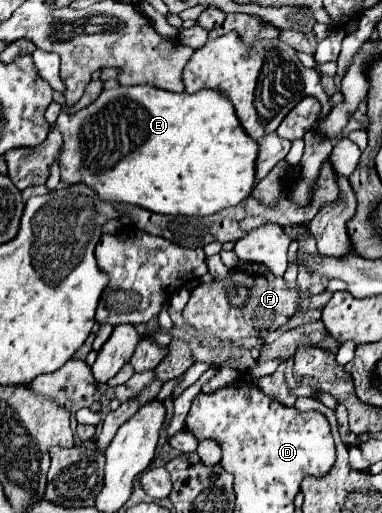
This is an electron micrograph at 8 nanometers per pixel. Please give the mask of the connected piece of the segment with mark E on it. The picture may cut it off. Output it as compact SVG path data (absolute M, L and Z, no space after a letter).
M135 85L135 87L117 87L117 89L109 89L103 91L89 107L81 109L79 113L61 113L57 117L57 121L53 123L53 127L59 127L65 147L67 149L77 149L79 151L63 151L61 155L61 181L65 185L71 183L85 183L89 187L93 187L99 195L99 199L103 201L123 201L123 203L131 203L131 205L139 205L147 211L153 213L161 213L161 215L185 215L185 217L205 217L205 215L213 215L217 211L223 211L227 207L239 205L243 199L247 199L255 187L255 175L257 175L257 153L259 153L259 145L257 141L253 141L247 131L243 131L235 109L231 107L229 99L219 93L219 91L211 91L211 89L203 89L197 93L171 93L165 89L157 89L157 87L149 87L149 85Z

